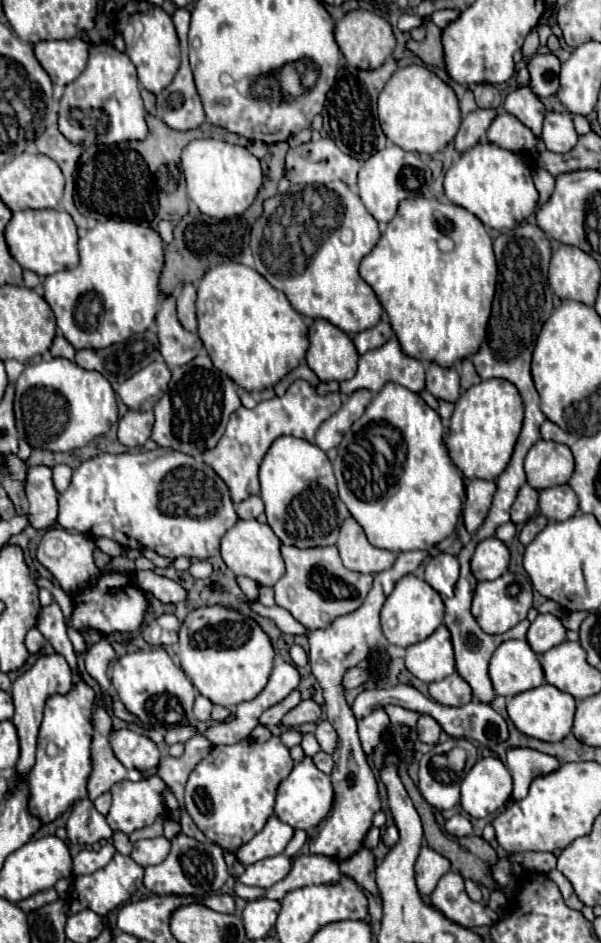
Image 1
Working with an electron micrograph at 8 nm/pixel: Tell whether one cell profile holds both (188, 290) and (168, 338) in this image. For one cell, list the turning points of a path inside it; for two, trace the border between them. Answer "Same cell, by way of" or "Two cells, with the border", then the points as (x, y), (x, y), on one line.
Two cells, with the border (175, 295), (176, 312), (181, 325), (187, 331), (191, 331), (191, 333), (198, 332)

